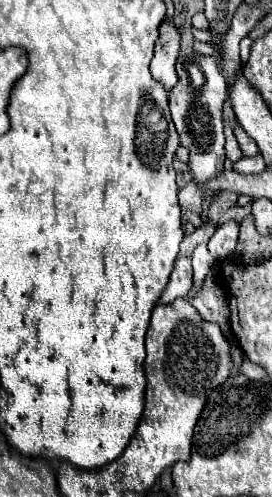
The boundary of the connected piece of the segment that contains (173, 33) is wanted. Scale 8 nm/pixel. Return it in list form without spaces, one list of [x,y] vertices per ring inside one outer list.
[[[172,21],[162,23],[160,37],[154,49],[154,59],[150,63],[150,71],[152,71],[154,81],[158,81],[166,89],[166,93],[170,93],[170,89],[174,89],[178,81],[176,71],[174,71],[178,51],[180,51],[180,33],[172,25]]]

